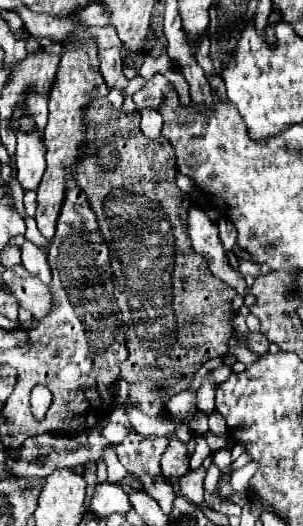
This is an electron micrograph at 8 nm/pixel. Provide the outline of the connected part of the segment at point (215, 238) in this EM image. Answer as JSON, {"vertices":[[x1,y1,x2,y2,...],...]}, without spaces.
{"vertices":[[201,207,191,209,189,229,187,231,189,231,195,253,199,253,199,255,203,255,207,259,209,271,217,279,221,279,223,283,233,287,239,295,245,295,247,293,247,283,245,283,243,275,229,265,227,251,225,251,225,247,223,247,223,243,219,239,217,223,213,223,209,219,209,215]]}

